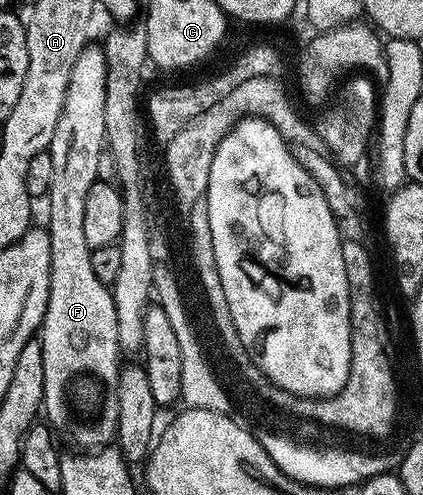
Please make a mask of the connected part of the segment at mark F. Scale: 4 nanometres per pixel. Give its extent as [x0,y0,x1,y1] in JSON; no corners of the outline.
[38,43,122,451]

